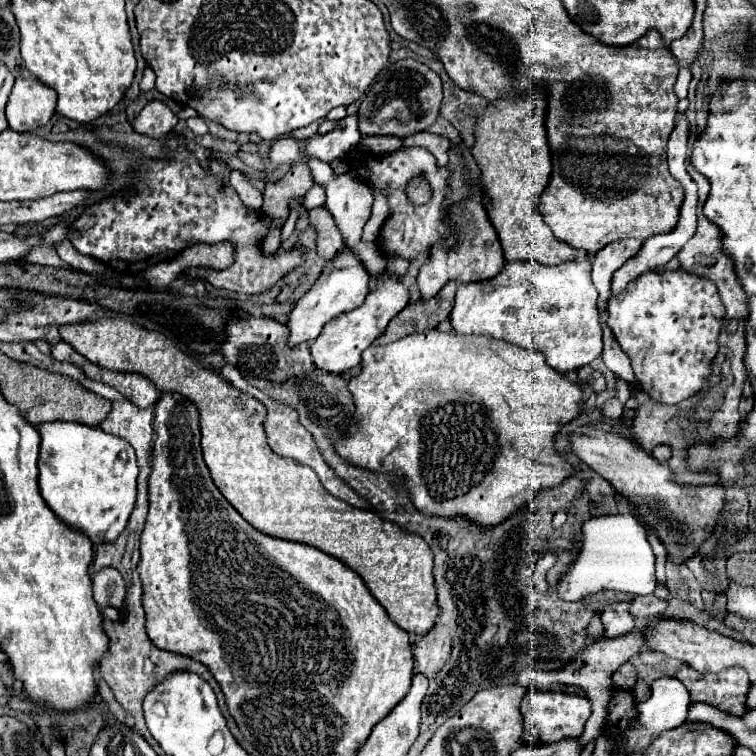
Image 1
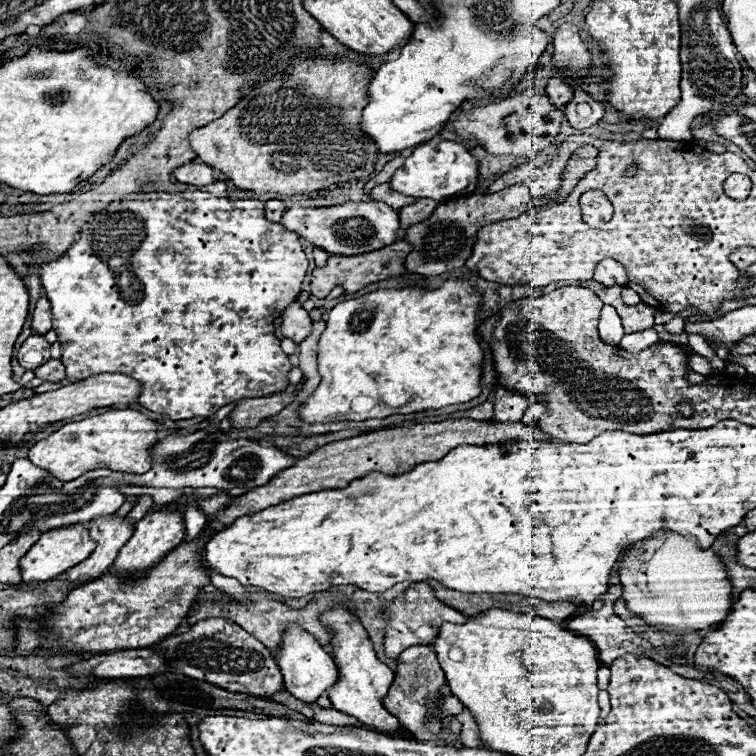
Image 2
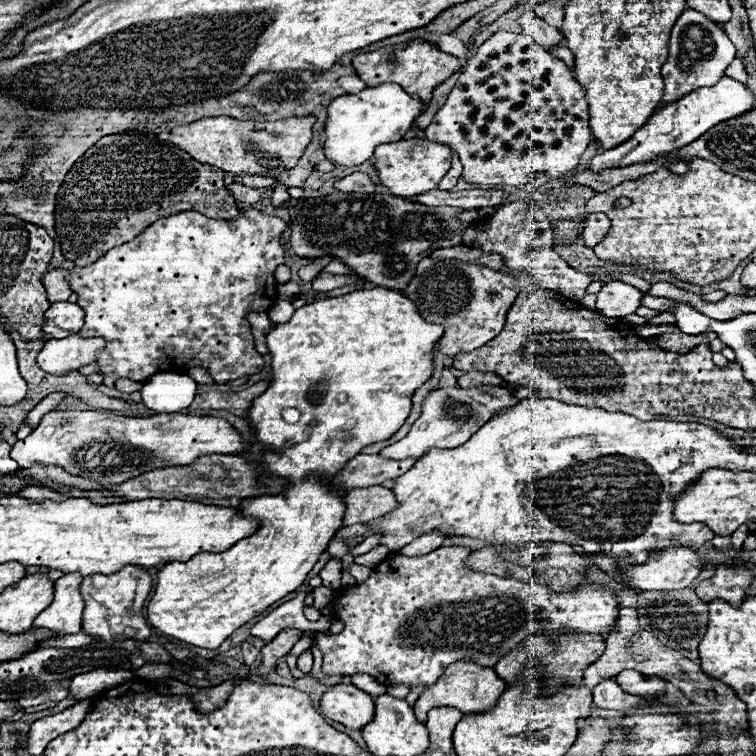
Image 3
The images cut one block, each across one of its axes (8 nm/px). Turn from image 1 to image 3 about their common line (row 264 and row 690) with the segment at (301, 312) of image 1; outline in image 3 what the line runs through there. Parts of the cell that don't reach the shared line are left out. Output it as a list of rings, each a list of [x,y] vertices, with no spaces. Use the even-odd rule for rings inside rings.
[[[336,684],[322,694],[320,710],[326,718],[360,730],[374,718],[374,700],[354,684]]]

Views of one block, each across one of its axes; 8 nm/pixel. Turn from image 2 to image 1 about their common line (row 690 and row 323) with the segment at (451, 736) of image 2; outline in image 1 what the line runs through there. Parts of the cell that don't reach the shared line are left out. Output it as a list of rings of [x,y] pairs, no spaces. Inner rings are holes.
[[[450,280],[440,290],[440,294],[436,294],[432,300],[418,300],[408,304],[396,318],[390,320],[384,336],[380,336],[374,342],[374,346],[384,346],[390,342],[396,342],[400,336],[436,328],[440,322],[444,322],[450,316],[454,308],[456,288],[458,288],[458,282]]]

